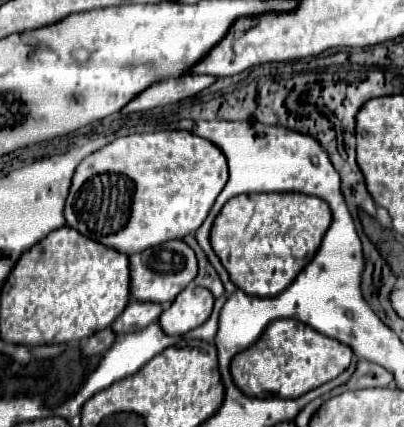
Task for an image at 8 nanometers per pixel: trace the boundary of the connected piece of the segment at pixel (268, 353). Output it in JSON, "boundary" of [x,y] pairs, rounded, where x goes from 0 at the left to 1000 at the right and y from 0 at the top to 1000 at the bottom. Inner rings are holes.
{"boundary":[[[678,749],[634,806],[579,834],[569,871],[579,899],[614,927],[738,932],[842,881],[866,857],[871,834],[876,824],[866,810],[787,782],[738,749]]]}

